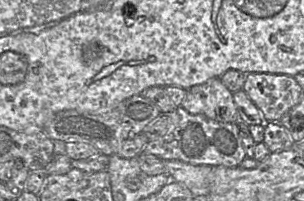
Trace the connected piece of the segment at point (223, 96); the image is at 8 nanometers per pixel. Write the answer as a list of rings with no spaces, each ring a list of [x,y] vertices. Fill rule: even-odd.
[[[213,78],[187,90],[181,106],[190,114],[204,115],[218,122],[240,124],[242,121],[233,99],[233,93]]]

